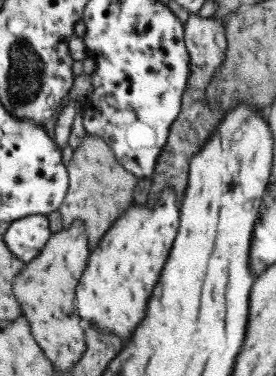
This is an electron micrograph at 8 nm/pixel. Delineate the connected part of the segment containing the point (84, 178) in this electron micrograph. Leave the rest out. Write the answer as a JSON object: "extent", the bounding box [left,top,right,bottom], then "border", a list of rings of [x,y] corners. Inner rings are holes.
{"extent":[58,134,138,251],"border":[[[84,134],[82,141],[73,149],[67,171],[67,190],[58,213],[61,224],[68,227],[72,223],[81,221],[83,230],[88,233],[88,249],[92,251],[100,237],[111,226],[111,223],[132,203],[132,189],[138,178],[125,170],[113,156],[108,144],[97,135]]]}

